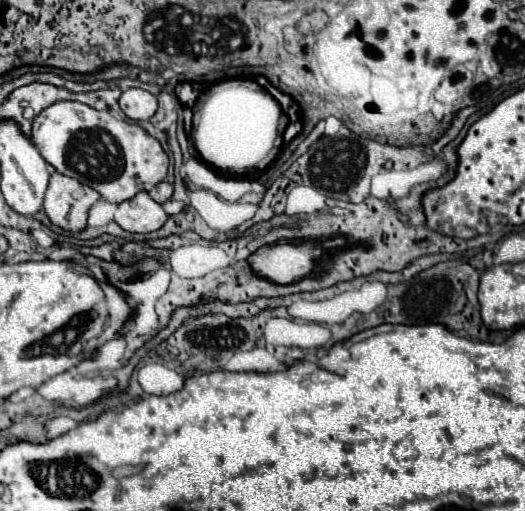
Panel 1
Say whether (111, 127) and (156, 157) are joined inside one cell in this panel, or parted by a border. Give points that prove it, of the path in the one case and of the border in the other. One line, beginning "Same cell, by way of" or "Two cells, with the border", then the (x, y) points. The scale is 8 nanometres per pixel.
Same cell, by way of (131, 149)

